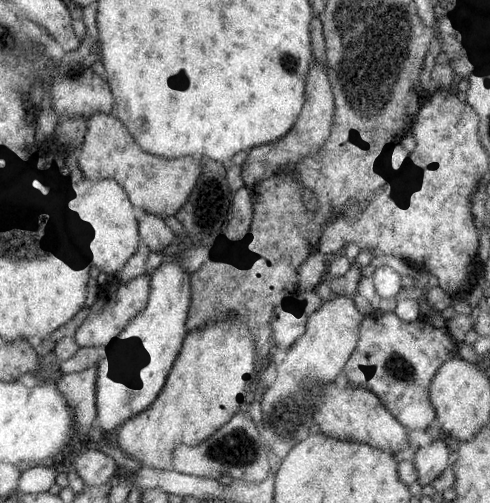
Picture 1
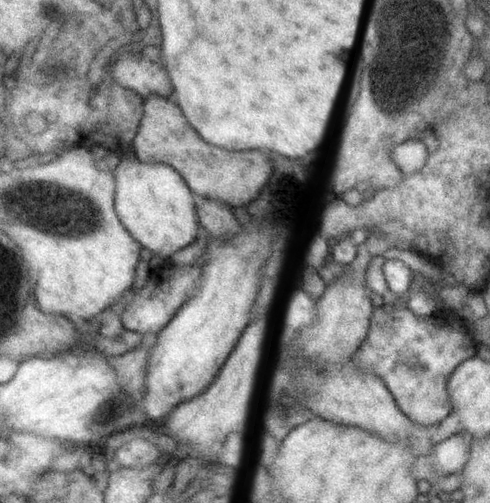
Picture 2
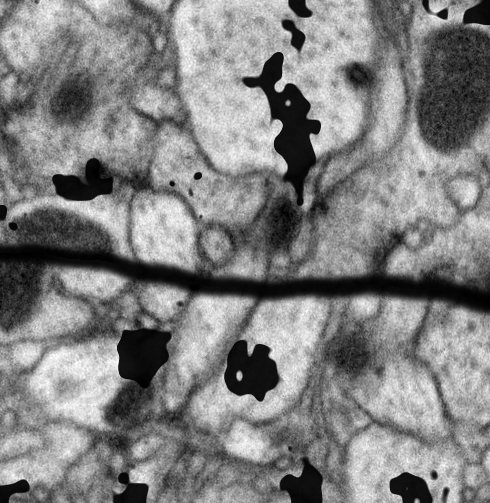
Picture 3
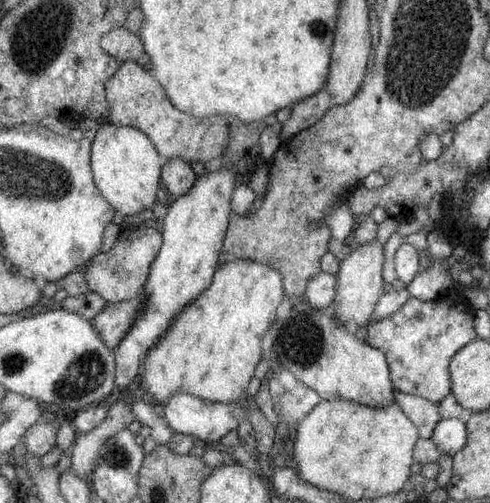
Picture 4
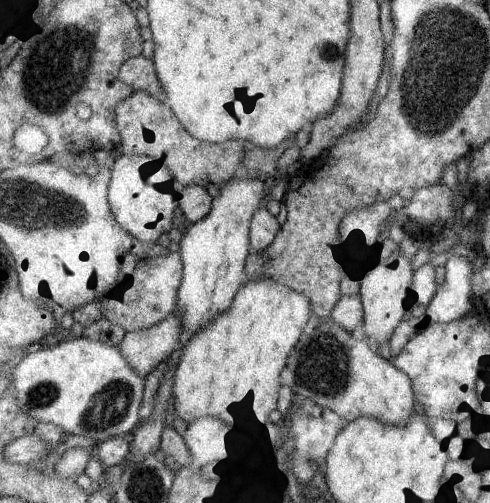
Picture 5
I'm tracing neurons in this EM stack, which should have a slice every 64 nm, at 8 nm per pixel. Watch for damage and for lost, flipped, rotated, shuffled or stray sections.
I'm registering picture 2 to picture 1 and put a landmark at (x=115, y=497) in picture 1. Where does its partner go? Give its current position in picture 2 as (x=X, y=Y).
(x=156, y=484)

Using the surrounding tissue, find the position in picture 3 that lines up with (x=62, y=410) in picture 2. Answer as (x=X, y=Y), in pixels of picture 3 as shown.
(x=85, y=400)

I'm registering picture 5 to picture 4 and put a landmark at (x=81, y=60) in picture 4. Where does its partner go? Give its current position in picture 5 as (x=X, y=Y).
(x=97, y=90)

